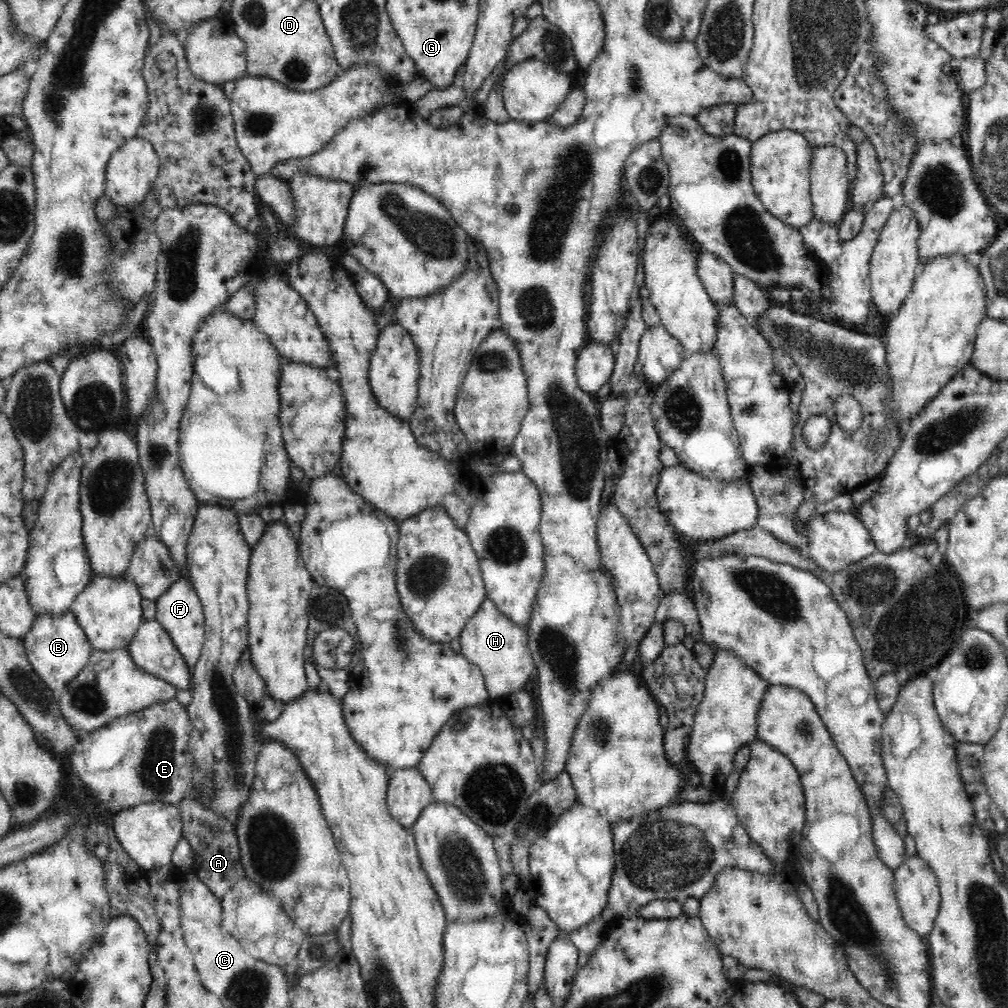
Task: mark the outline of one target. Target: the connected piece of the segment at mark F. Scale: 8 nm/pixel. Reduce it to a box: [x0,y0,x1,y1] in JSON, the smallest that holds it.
[155,577,205,670]

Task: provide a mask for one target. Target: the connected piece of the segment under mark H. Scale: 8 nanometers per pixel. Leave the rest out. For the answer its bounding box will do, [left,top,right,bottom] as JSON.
[459,598,535,701]

